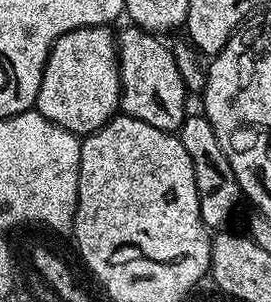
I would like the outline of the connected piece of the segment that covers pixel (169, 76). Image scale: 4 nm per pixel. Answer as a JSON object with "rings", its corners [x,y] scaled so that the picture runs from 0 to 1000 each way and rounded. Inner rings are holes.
{"rings":[[[472,79],[469,96],[435,99],[432,159],[439,169],[439,361],[465,384],[520,394],[520,407],[550,407],[550,421],[579,421],[613,440],[646,440],[675,397],[697,381],[690,321],[697,298],[668,262],[668,235],[653,235],[653,202],[635,152],[613,149],[598,119],[539,109],[513,86]]]}

